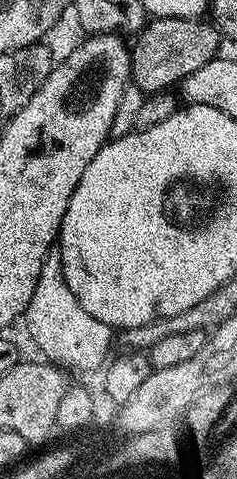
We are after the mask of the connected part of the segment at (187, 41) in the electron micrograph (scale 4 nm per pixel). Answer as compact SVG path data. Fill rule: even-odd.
M156 16L133 40L130 48L130 79L133 87L140 89L143 94L157 94L181 85L184 78L196 74L200 66L212 62L219 55L218 29L202 18L189 20Z

